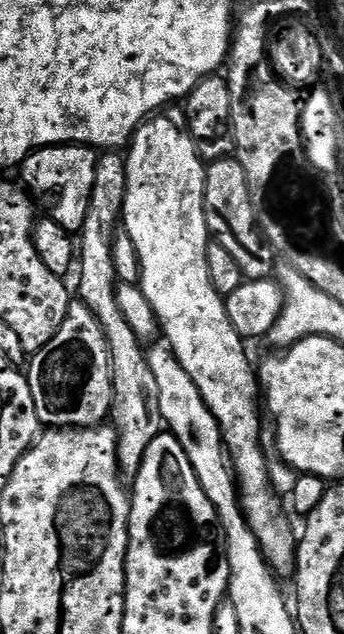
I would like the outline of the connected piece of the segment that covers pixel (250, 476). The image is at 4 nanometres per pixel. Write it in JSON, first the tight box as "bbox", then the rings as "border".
{"bbox":[121,118,299,577],"border":[[[150,118],[138,128],[132,140],[127,145],[127,155],[125,156],[125,169],[127,170],[127,194],[123,202],[123,210],[121,211],[121,219],[123,221],[123,232],[129,235],[128,243],[137,253],[140,260],[140,281],[139,287],[141,293],[147,298],[147,302],[151,302],[151,310],[155,310],[157,322],[160,331],[163,333],[163,340],[173,347],[173,356],[176,367],[187,370],[187,378],[191,378],[191,382],[195,382],[195,386],[199,390],[199,394],[203,394],[203,402],[207,402],[207,406],[211,410],[211,414],[215,414],[215,418],[221,427],[221,433],[225,439],[225,447],[228,455],[231,457],[231,467],[235,473],[235,479],[239,489],[239,499],[241,508],[245,512],[245,520],[249,524],[249,529],[255,534],[257,545],[261,548],[261,552],[265,556],[265,562],[270,569],[278,577],[292,577],[297,571],[297,545],[299,543],[298,533],[293,533],[293,528],[289,525],[289,520],[285,517],[287,513],[286,505],[277,497],[277,492],[273,489],[273,484],[269,481],[269,464],[265,461],[265,452],[261,449],[261,412],[257,409],[257,400],[259,404],[259,376],[249,365],[249,356],[245,353],[246,341],[235,330],[235,326],[231,326],[231,318],[225,309],[225,301],[222,296],[215,290],[215,286],[211,282],[211,274],[209,273],[209,263],[207,262],[207,254],[209,253],[209,245],[211,243],[211,233],[207,226],[207,218],[205,217],[205,170],[207,167],[206,161],[201,159],[201,150],[196,140],[189,135],[184,127],[181,128],[173,120],[157,120],[161,118]]]}

